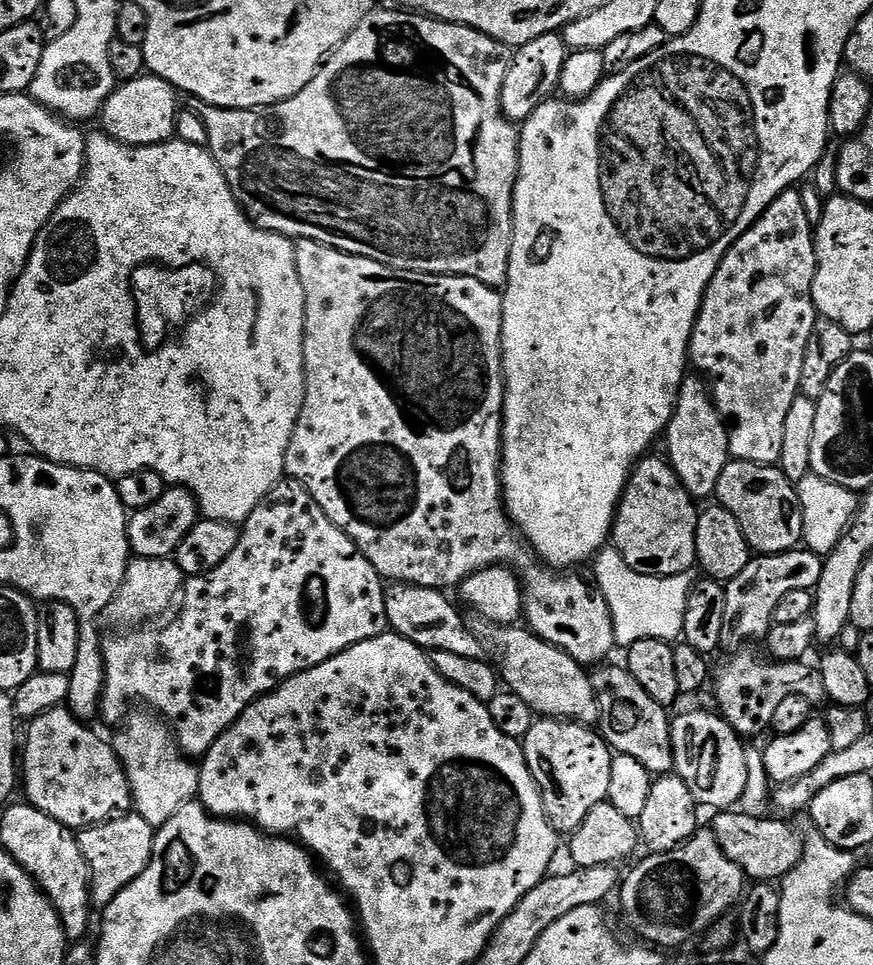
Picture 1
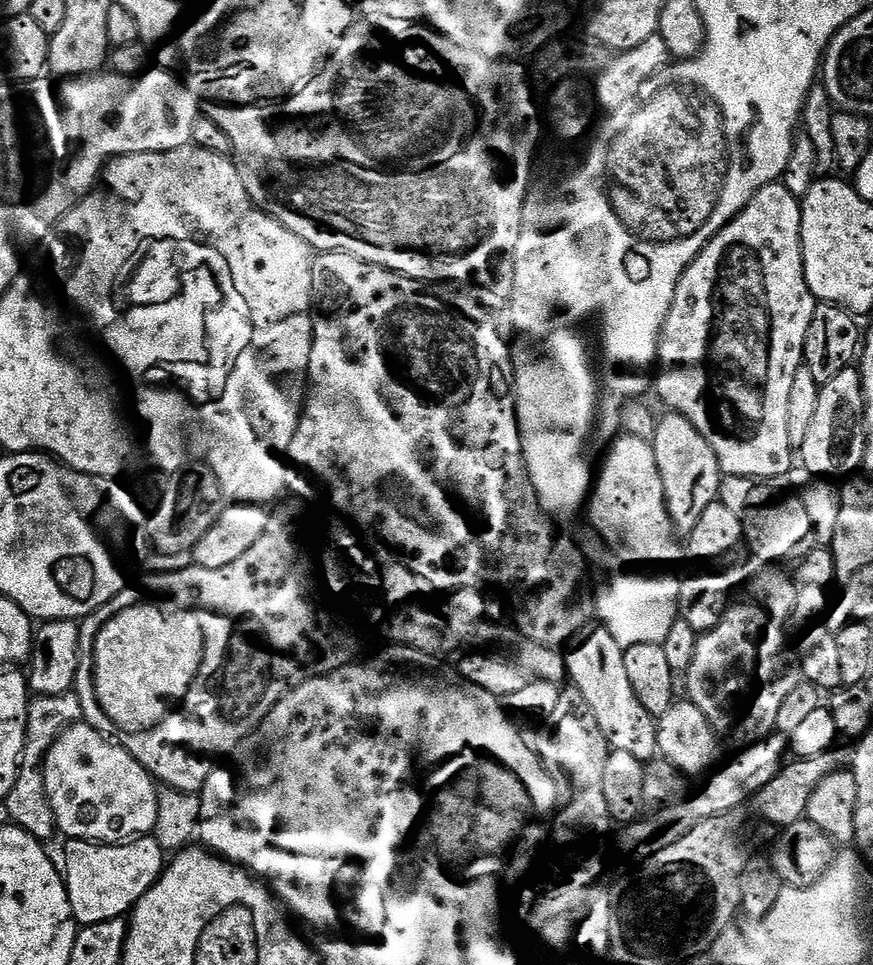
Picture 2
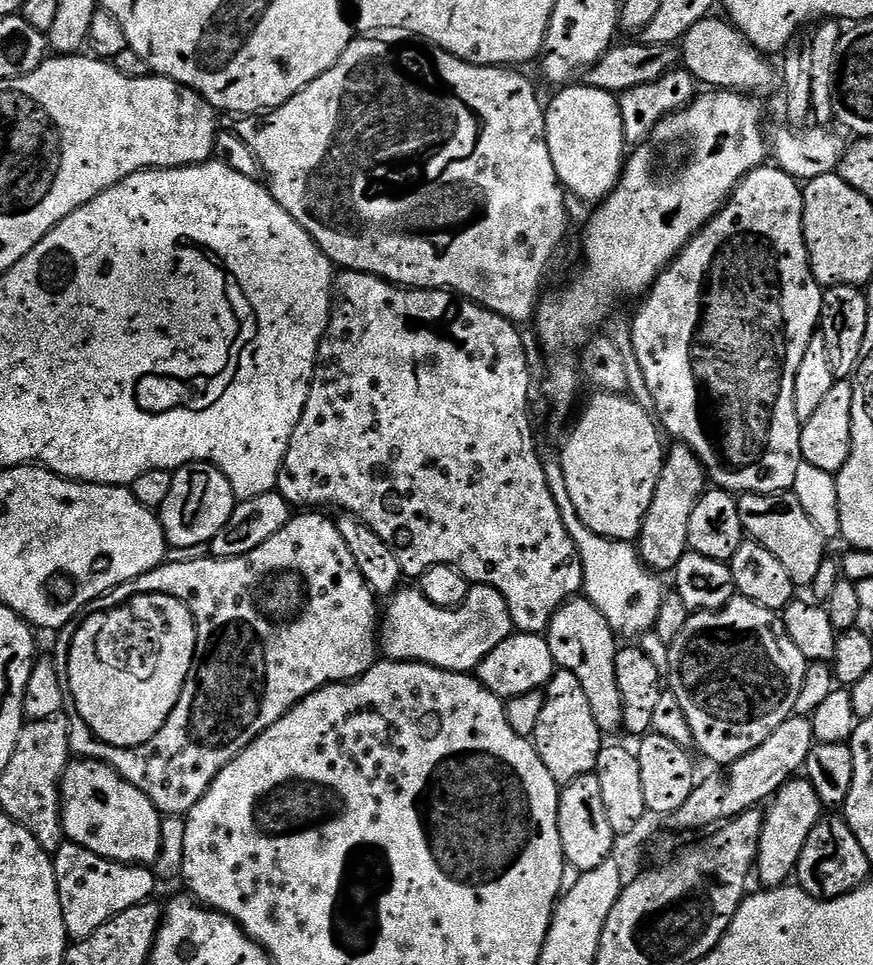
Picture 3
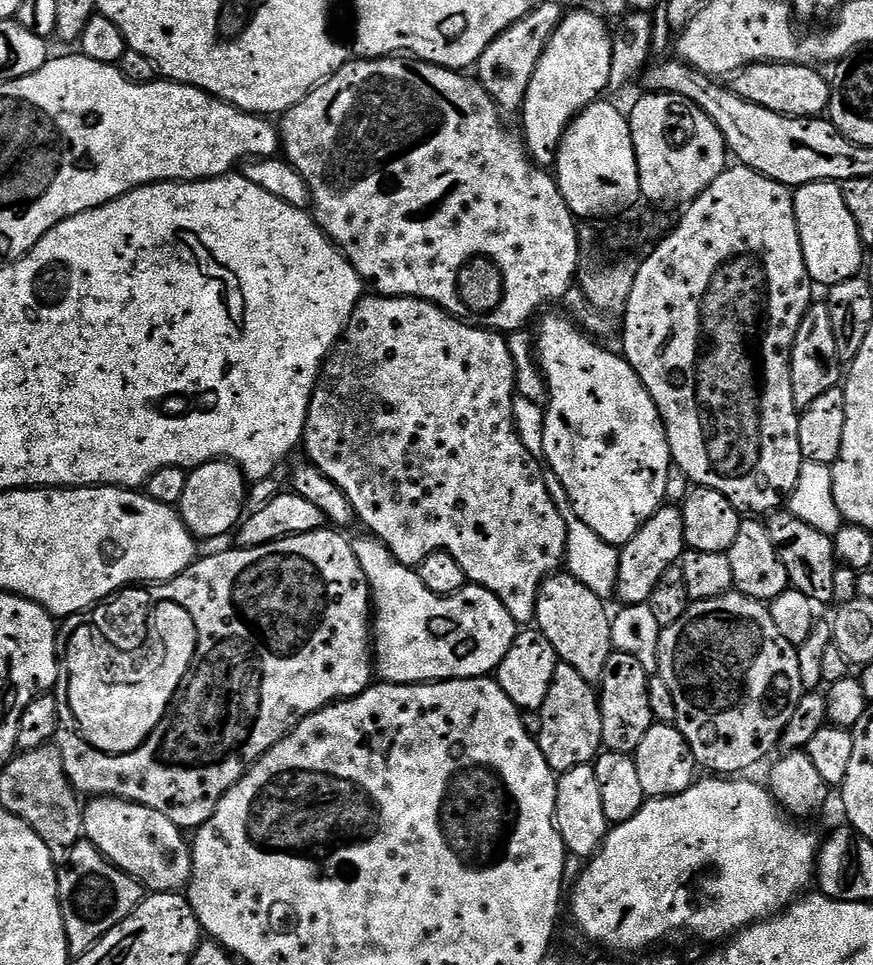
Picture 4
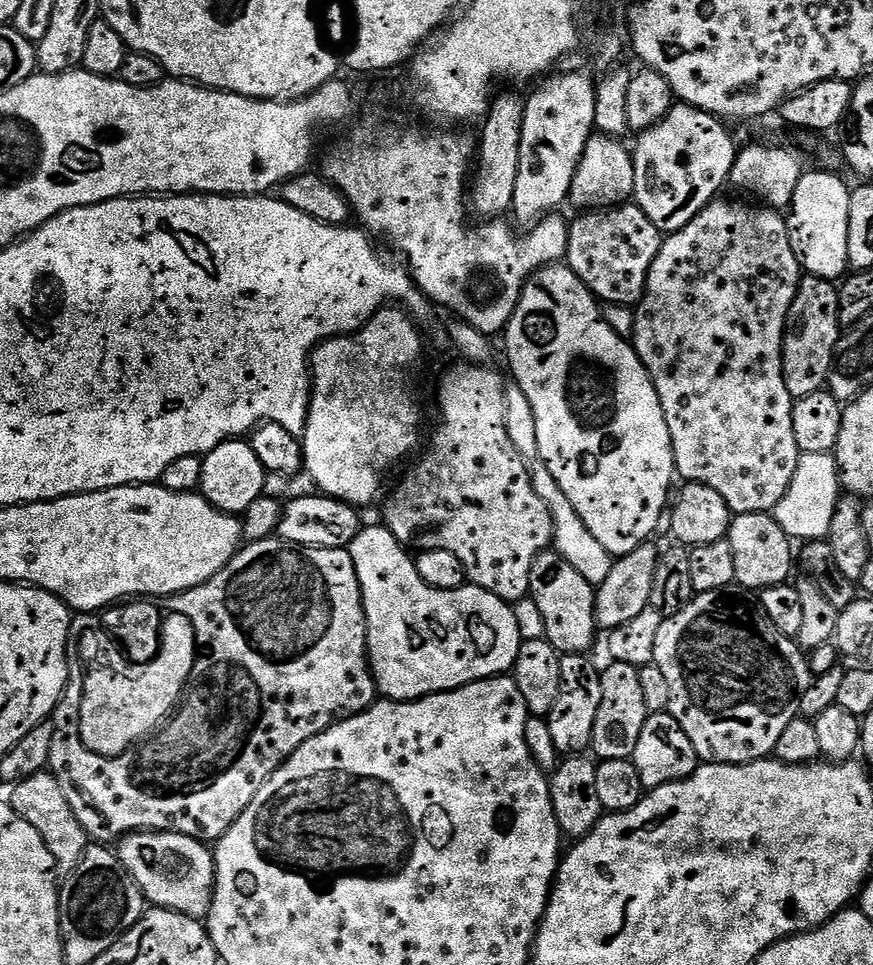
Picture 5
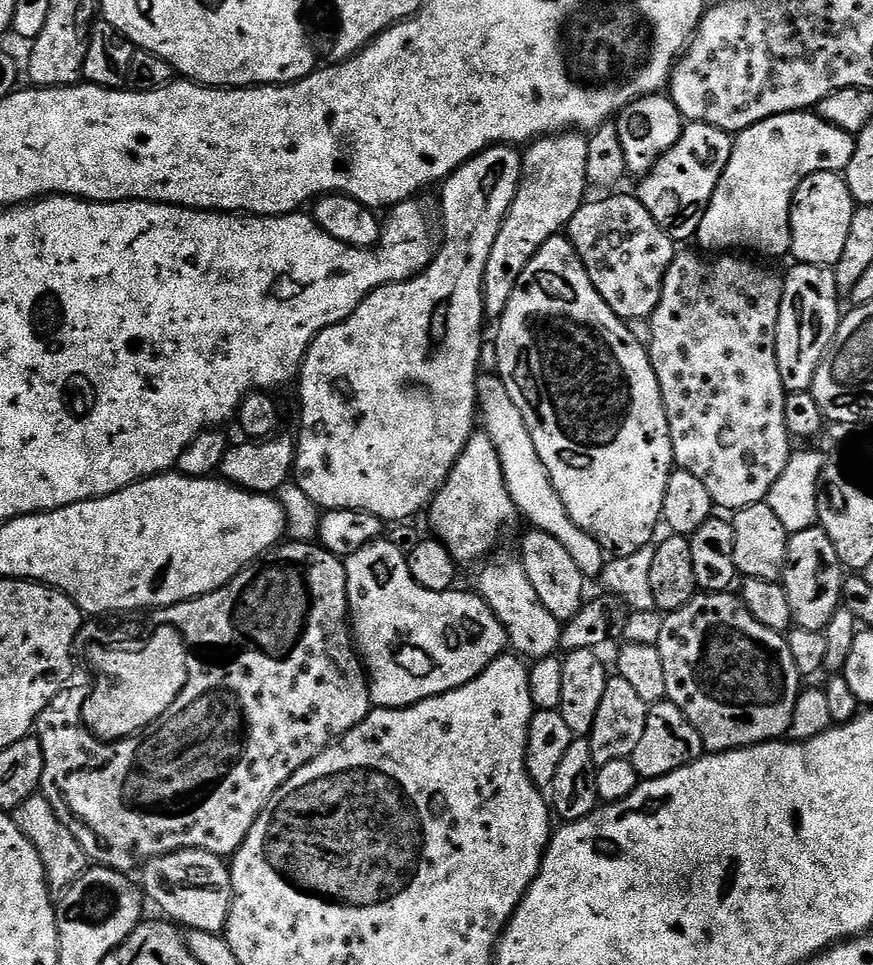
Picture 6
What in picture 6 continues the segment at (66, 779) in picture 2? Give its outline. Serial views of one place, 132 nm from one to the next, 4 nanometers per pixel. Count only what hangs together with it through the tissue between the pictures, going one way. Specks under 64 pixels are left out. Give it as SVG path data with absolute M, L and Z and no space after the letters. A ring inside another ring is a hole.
M191 848L185 852L171 852L165 856L156 856L153 860L149 860L147 864L143 865L142 873L144 872L144 884L142 880L142 888L146 893L147 899L152 900L161 908L163 915L167 917L169 921L175 922L177 925L183 926L188 930L206 930L207 932L219 932L223 933L228 926L228 915L232 909L232 873L230 871L229 865L225 863L223 859L209 852L199 852Z

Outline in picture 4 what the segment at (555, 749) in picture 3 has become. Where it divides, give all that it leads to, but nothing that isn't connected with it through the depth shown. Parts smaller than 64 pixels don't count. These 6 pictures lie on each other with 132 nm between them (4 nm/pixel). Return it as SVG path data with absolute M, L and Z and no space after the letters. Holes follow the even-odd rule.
M557 663L554 678L550 682L550 694L540 708L538 719L542 722L542 734L538 743L553 773L574 770L574 766L592 764L602 751L602 714L597 689L582 678L574 666Z

